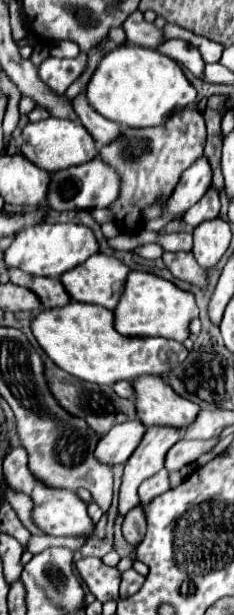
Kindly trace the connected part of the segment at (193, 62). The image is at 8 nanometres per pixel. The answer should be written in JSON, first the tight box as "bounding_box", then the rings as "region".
{"bounding_box":[156,39,204,77],"region":[[[168,39],[164,43],[160,43],[156,47],[156,51],[160,51],[162,55],[174,59],[176,63],[184,65],[186,69],[190,69],[196,77],[202,77],[202,69],[204,69],[204,61],[200,57],[200,53],[186,41],[182,39]]]}

